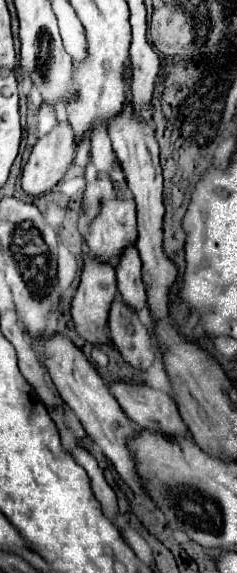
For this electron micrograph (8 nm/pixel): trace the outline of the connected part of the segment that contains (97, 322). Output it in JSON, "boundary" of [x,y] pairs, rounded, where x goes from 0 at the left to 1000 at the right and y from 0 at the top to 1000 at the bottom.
{"boundary":[[[363,443],[354,454],[354,471],[346,471],[346,492],[329,499],[329,510],[304,524],[304,558],[321,579],[380,600],[473,600],[464,583],[456,583],[456,545],[473,527],[489,524],[498,503],[489,503],[489,475],[473,461],[430,461],[397,454],[380,443]]]}

